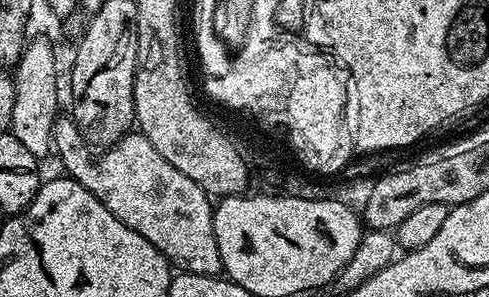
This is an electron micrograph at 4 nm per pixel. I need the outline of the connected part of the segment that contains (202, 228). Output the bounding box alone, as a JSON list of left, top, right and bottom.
[53,114,223,276]

